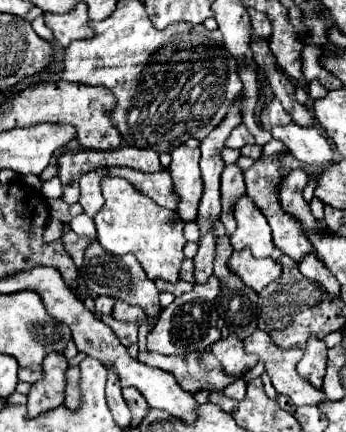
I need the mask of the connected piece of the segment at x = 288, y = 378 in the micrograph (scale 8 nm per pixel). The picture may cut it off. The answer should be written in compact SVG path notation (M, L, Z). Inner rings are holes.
M255 329L255 333L251 333L243 345L245 353L257 355L265 363L265 371L277 393L287 395L295 405L319 405L325 399L325 393L313 389L313 385L309 385L295 369L303 349L283 351L275 347L273 339L261 329Z

